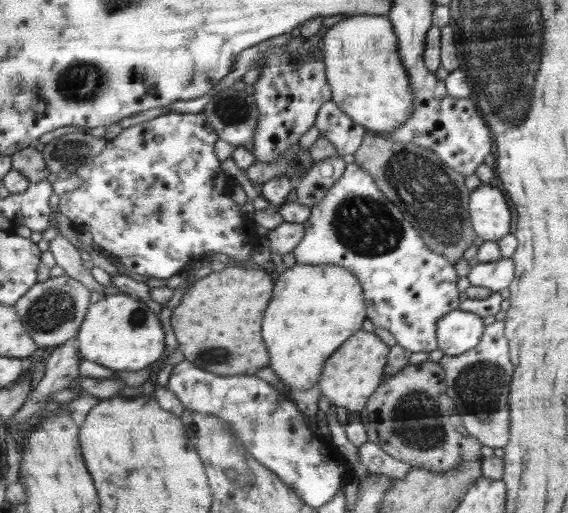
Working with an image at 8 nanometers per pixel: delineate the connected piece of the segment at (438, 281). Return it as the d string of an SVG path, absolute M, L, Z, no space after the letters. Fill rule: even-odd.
M346 164L343 175L329 187L329 192L314 207L302 224L304 237L293 250L296 263L300 265L324 264L345 269L359 279L368 303L368 316L375 327L385 328L409 354L439 348L436 325L448 312L460 307L457 280L453 263L425 244L425 237L405 220L403 213L381 192L371 174L357 164Z

